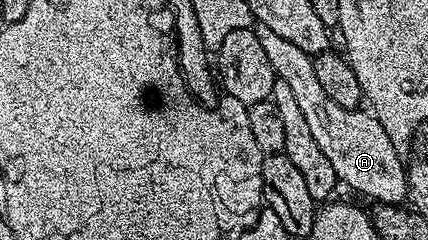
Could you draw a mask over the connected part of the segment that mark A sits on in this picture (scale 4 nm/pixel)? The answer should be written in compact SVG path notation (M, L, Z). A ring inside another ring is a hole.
M259 27L257 33L260 46L264 46L264 54L268 54L268 62L272 62L275 77L288 82L316 143L320 150L324 150L328 162L332 162L332 170L336 170L339 181L354 192L371 196L378 204L401 205L408 196L408 168L396 146L392 146L392 138L388 138L380 121L369 111L344 110L344 106L336 106L336 102L332 102L332 98L328 98L328 94L324 94L320 87L313 59L304 54L304 50L292 46L292 42L280 38L280 34L273 30Z

